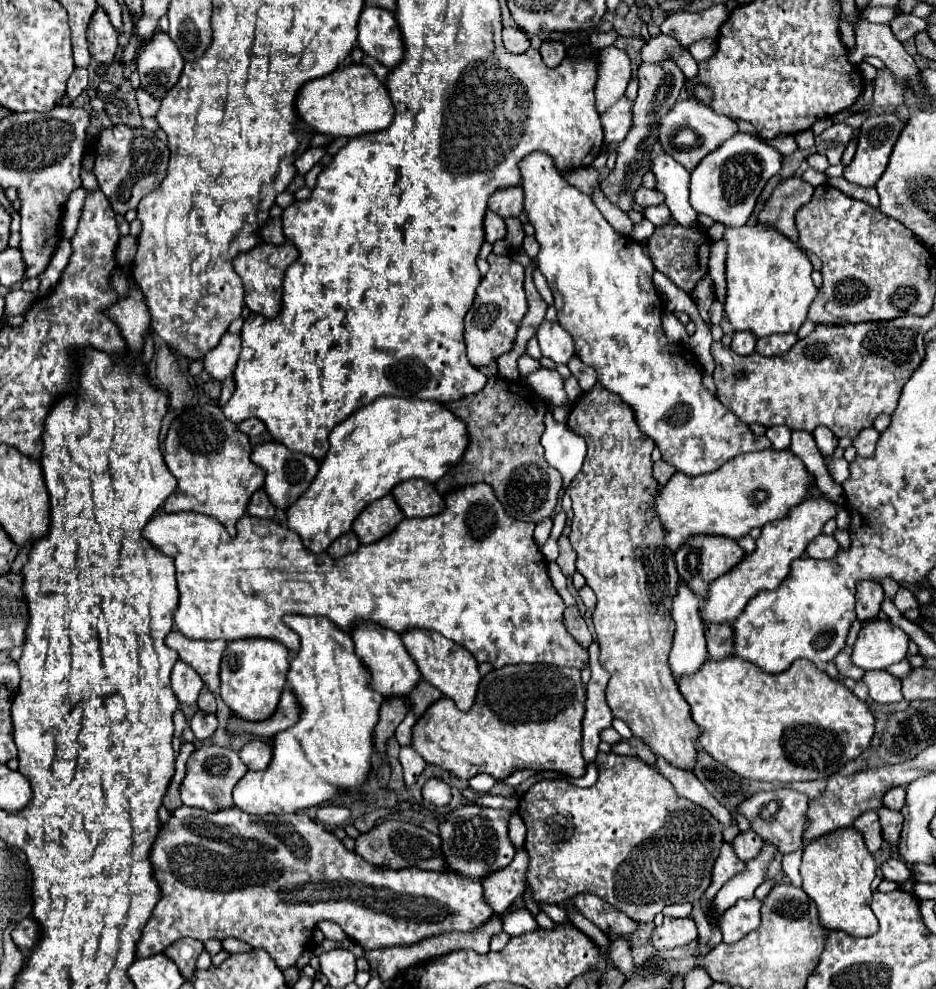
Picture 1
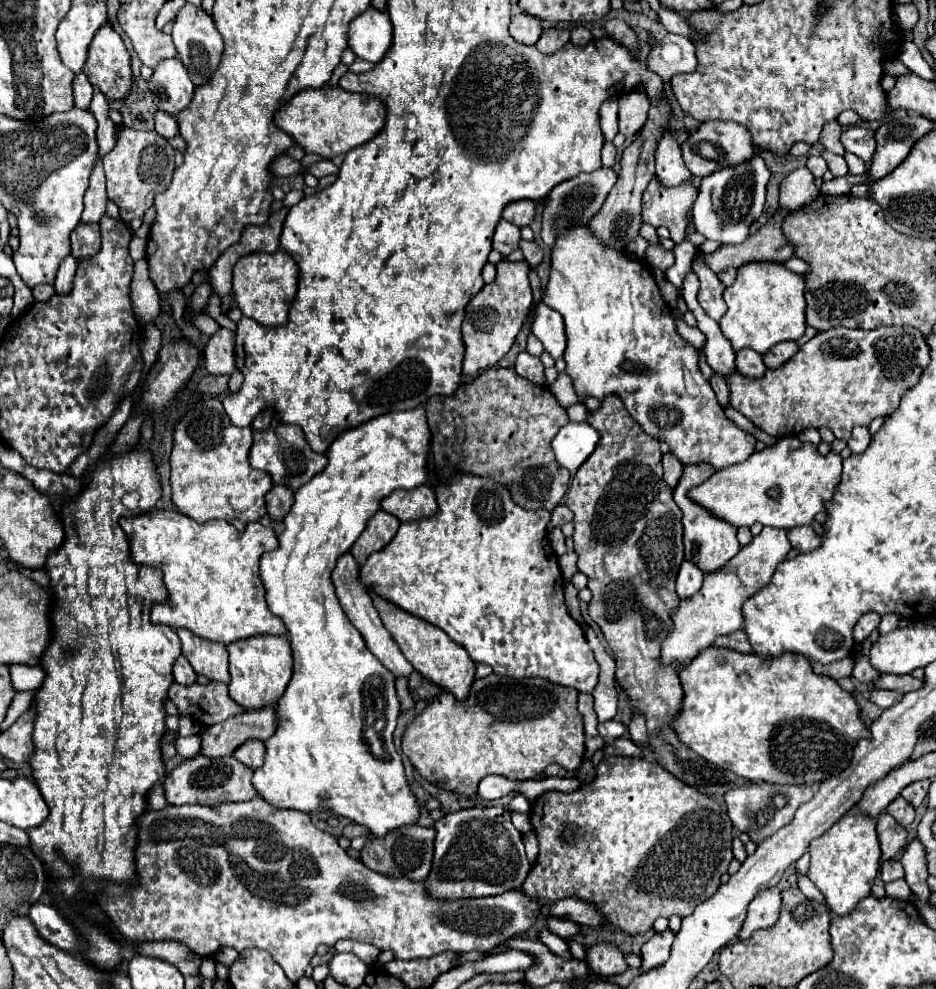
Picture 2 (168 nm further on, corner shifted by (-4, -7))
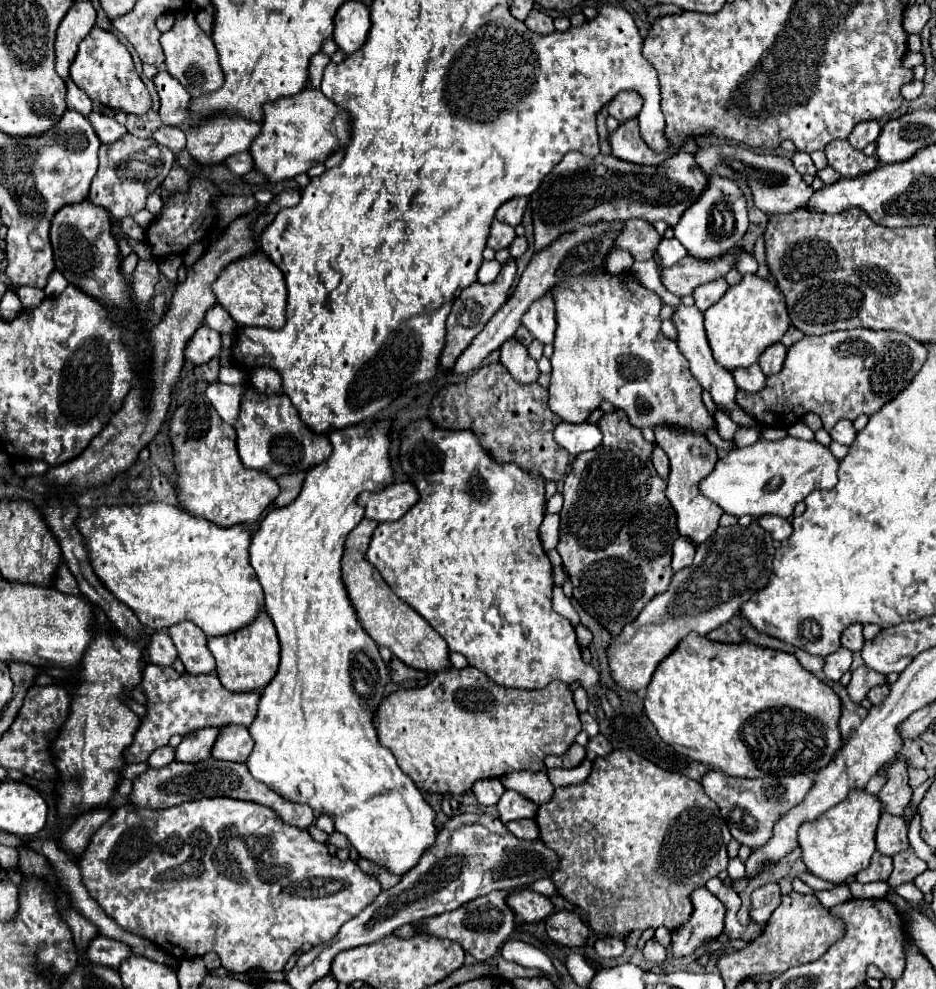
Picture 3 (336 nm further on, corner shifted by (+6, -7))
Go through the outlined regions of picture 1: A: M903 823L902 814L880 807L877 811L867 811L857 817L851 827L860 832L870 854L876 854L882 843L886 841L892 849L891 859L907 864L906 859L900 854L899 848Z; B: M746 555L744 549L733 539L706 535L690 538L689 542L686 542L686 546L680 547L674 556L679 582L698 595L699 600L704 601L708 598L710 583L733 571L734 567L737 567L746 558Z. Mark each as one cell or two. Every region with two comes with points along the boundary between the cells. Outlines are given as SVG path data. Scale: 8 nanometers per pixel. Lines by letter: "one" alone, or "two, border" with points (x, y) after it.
A: two, border (877, 811), (881, 836), (884, 841)
B: one

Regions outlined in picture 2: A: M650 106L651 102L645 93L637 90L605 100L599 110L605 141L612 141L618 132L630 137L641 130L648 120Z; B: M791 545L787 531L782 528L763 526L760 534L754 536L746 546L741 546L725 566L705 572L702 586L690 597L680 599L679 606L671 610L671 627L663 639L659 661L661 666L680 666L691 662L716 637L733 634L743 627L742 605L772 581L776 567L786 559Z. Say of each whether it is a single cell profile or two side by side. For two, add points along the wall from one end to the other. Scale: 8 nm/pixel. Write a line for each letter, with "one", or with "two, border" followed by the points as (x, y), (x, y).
A: two, border (619, 98), (616, 104), (619, 131)
B: one

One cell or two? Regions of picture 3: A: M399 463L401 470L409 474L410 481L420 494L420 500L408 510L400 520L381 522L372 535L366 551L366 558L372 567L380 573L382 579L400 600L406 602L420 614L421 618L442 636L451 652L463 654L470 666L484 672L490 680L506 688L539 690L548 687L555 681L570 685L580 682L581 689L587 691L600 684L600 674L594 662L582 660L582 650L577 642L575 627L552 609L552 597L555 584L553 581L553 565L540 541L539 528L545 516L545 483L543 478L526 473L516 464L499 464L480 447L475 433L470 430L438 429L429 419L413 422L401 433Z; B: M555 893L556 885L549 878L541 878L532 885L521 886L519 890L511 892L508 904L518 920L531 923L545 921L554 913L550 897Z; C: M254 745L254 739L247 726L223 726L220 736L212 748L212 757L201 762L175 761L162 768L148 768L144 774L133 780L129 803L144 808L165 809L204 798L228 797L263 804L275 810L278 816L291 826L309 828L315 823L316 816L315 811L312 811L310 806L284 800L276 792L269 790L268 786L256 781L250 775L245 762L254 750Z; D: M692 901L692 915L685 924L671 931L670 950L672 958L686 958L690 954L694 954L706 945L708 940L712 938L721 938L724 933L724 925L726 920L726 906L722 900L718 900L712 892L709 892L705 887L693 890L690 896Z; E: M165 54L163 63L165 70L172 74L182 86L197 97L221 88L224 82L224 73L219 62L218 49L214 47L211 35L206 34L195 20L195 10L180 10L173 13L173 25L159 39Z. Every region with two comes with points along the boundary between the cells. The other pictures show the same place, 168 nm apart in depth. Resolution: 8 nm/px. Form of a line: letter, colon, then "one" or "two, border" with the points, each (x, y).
A: one
B: two, border (518, 890), (529, 889), (531, 891), (538, 891), (549, 897)
C: two, border (212, 757), (228, 760), (244, 763)
D: one
E: one

